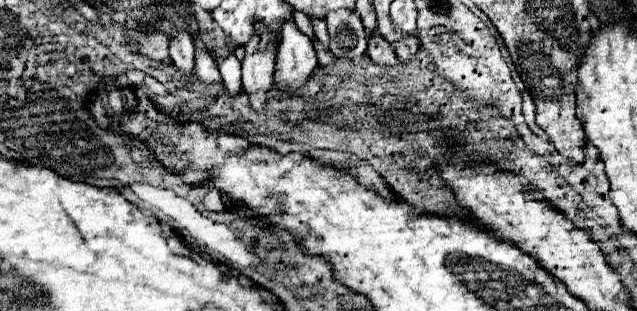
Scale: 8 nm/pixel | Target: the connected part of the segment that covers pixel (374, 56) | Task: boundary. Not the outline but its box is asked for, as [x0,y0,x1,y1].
[367,33,399,65]

